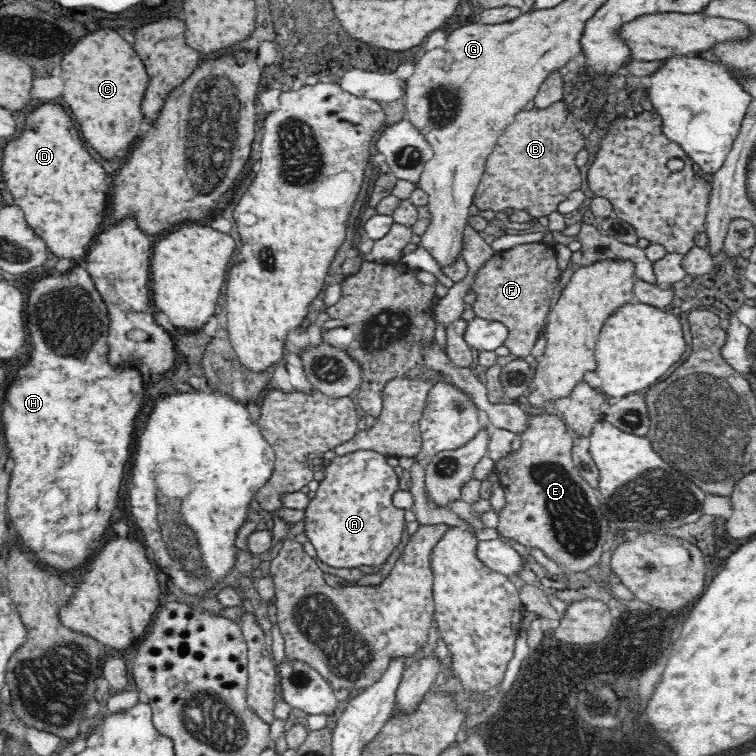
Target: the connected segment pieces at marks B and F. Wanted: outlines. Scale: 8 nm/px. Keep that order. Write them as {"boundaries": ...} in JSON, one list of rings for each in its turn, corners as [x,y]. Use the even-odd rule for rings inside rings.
{"boundaries":[[[[564,101],[556,102],[546,109],[534,107],[532,110],[522,110],[510,126],[500,135],[494,150],[488,156],[485,171],[473,198],[473,204],[479,210],[492,212],[512,212],[524,210],[533,218],[549,216],[558,204],[568,198],[570,192],[580,191],[582,172],[576,165],[576,153],[586,144],[586,137],[582,131],[568,126],[567,121],[571,110]]],[[[543,241],[518,244],[508,250],[496,251],[490,256],[490,260],[486,260],[473,274],[475,277],[467,288],[467,294],[476,296],[474,302],[471,303],[471,309],[476,317],[501,322],[508,328],[503,345],[508,348],[511,354],[510,358],[523,358],[531,354],[533,344],[537,341],[540,331],[546,324],[550,300],[552,300],[552,296],[558,296],[555,282],[560,274],[562,273],[558,269],[554,247]]]]}

